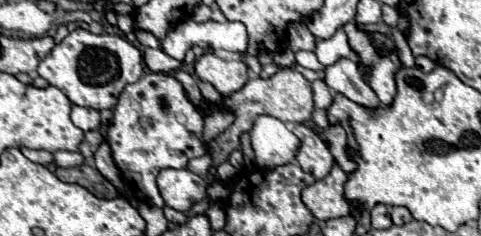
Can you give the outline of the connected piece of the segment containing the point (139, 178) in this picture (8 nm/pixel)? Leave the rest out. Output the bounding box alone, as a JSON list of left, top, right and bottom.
[106,72,206,206]

